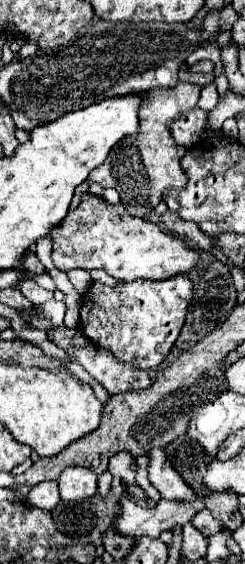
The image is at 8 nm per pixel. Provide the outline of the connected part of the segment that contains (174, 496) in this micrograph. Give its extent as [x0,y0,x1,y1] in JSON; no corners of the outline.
[147,448,195,502]

